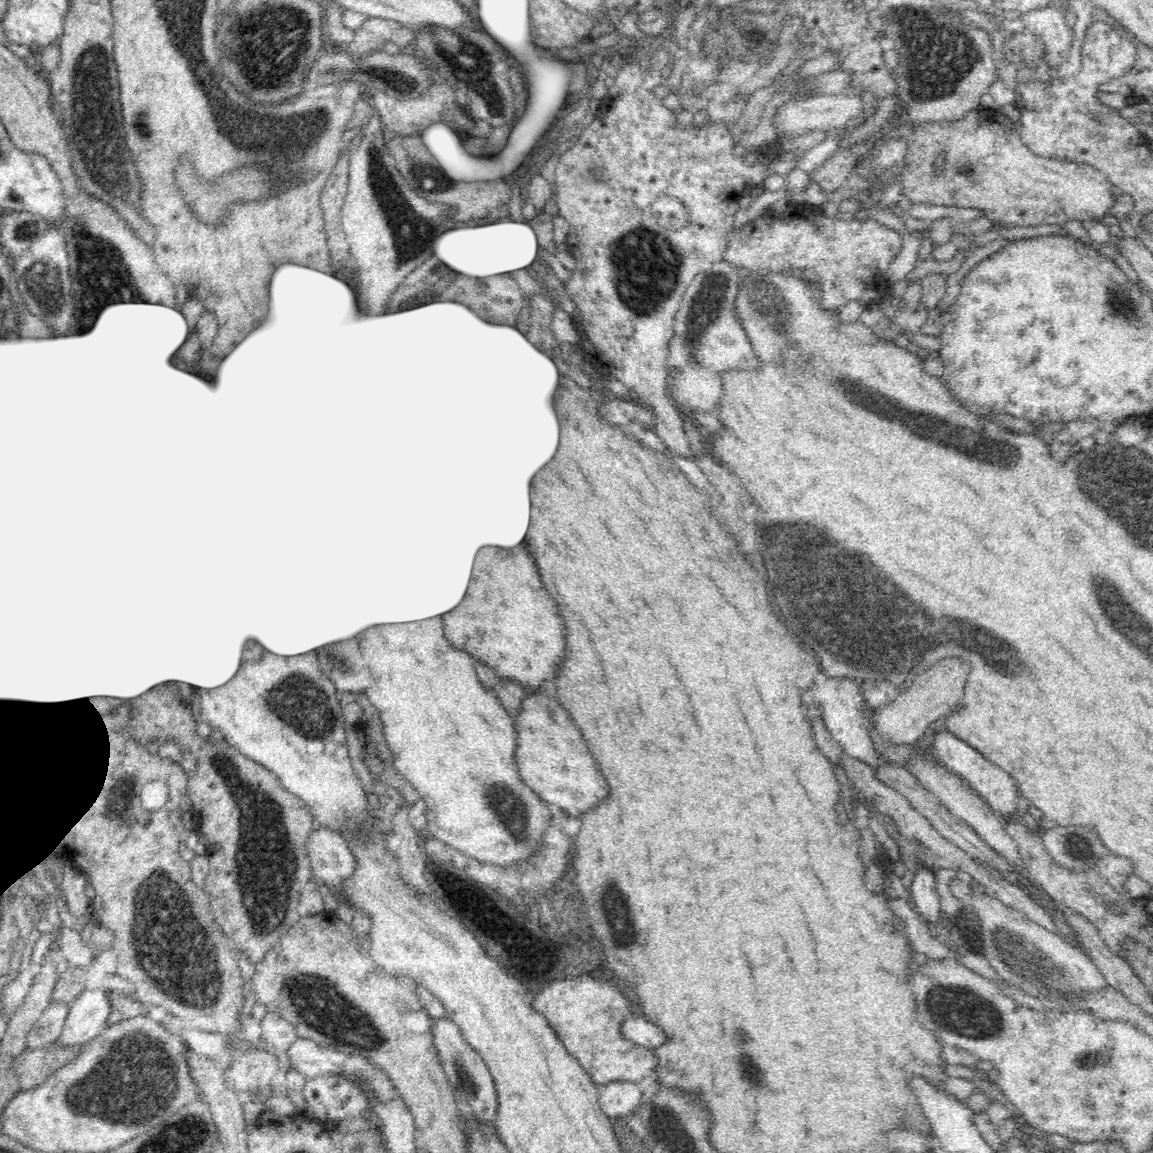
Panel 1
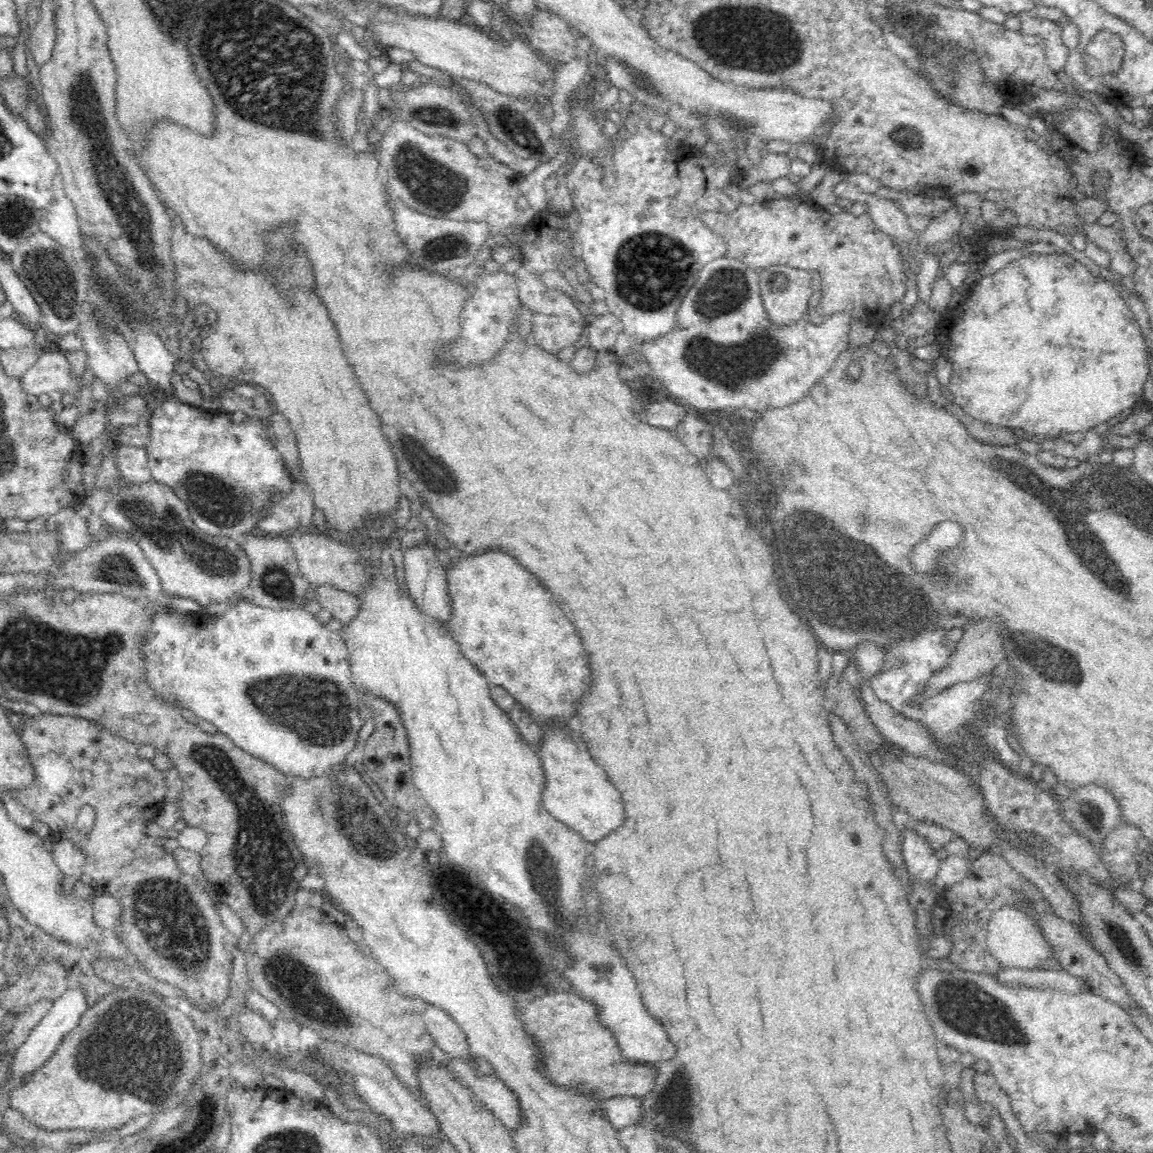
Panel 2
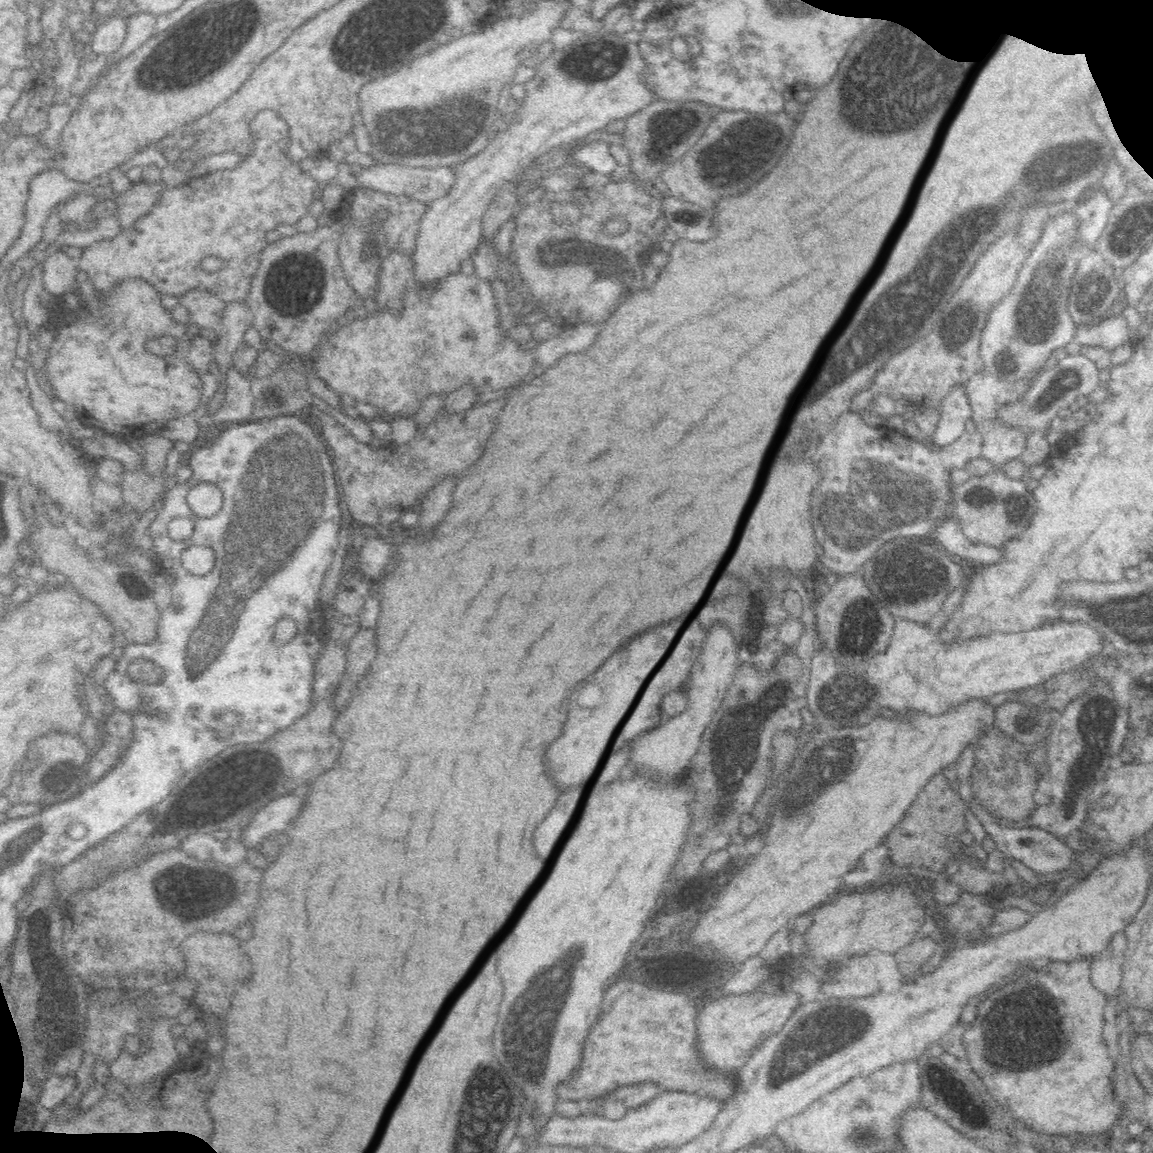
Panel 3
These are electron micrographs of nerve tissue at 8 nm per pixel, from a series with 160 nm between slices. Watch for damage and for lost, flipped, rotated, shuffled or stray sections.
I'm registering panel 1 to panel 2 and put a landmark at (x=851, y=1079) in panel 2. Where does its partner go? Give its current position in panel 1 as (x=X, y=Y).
(x=843, y=1071)

